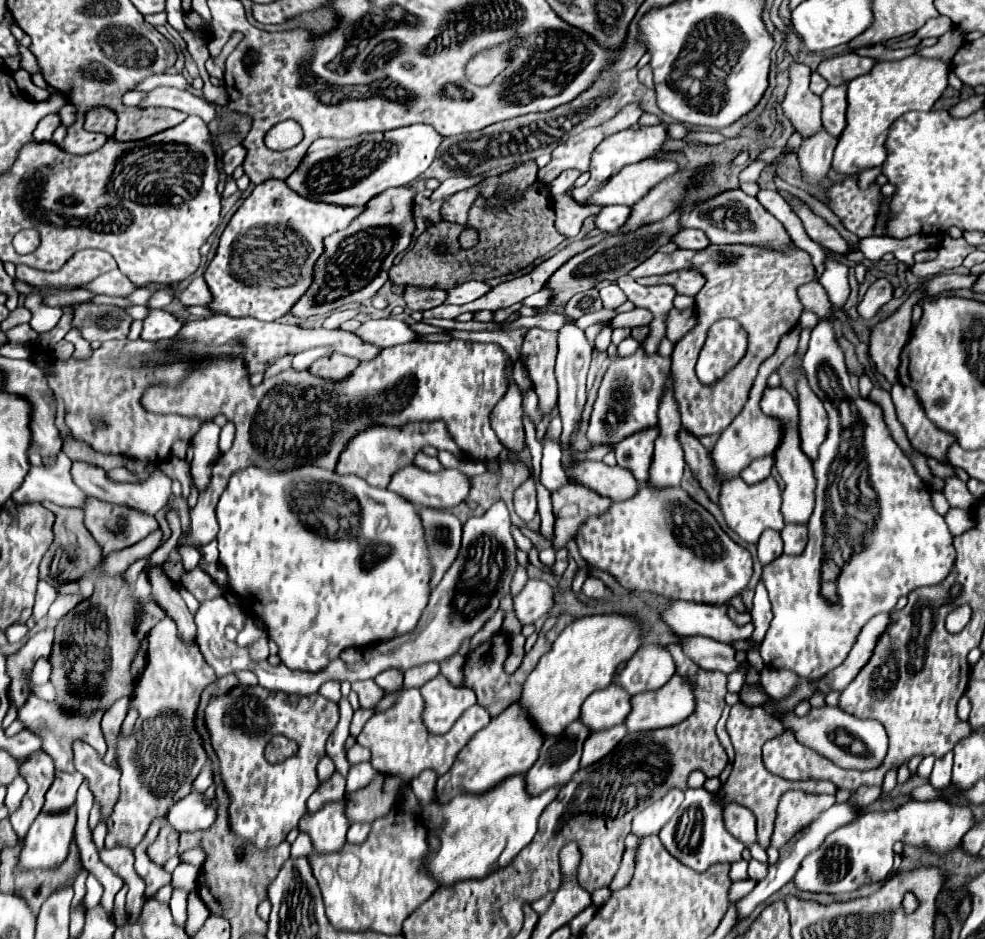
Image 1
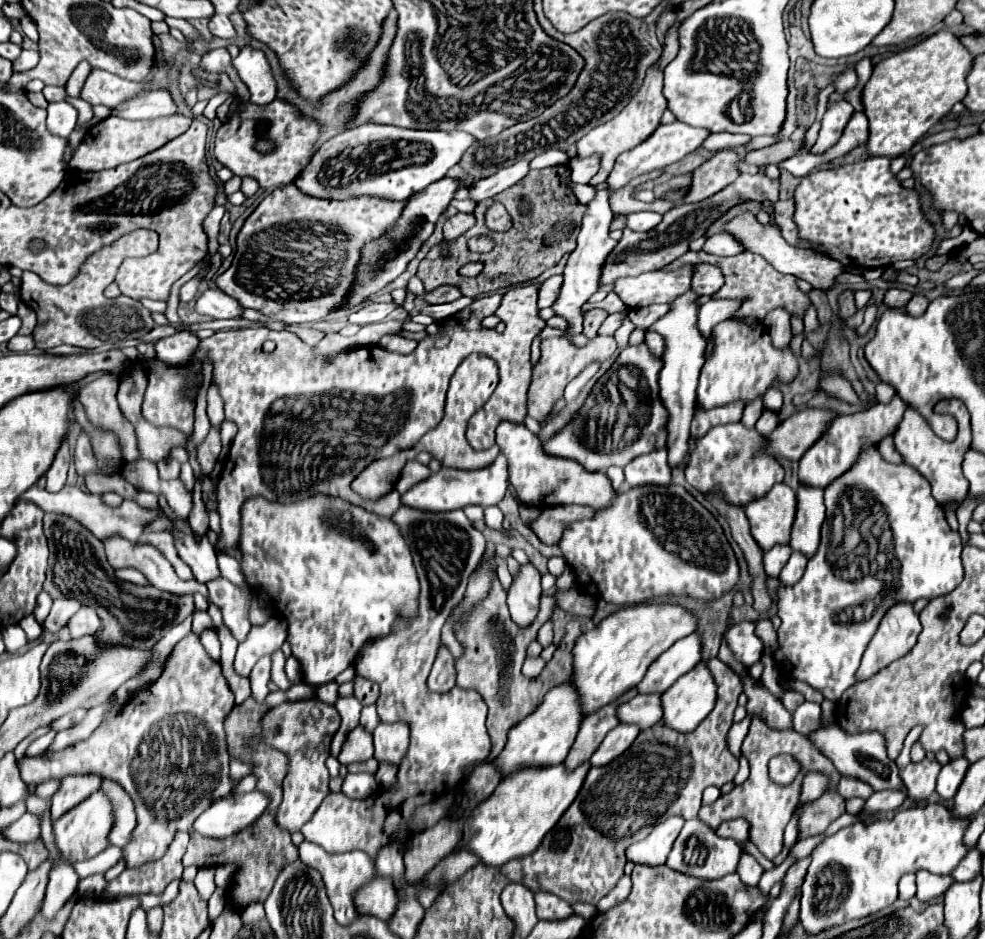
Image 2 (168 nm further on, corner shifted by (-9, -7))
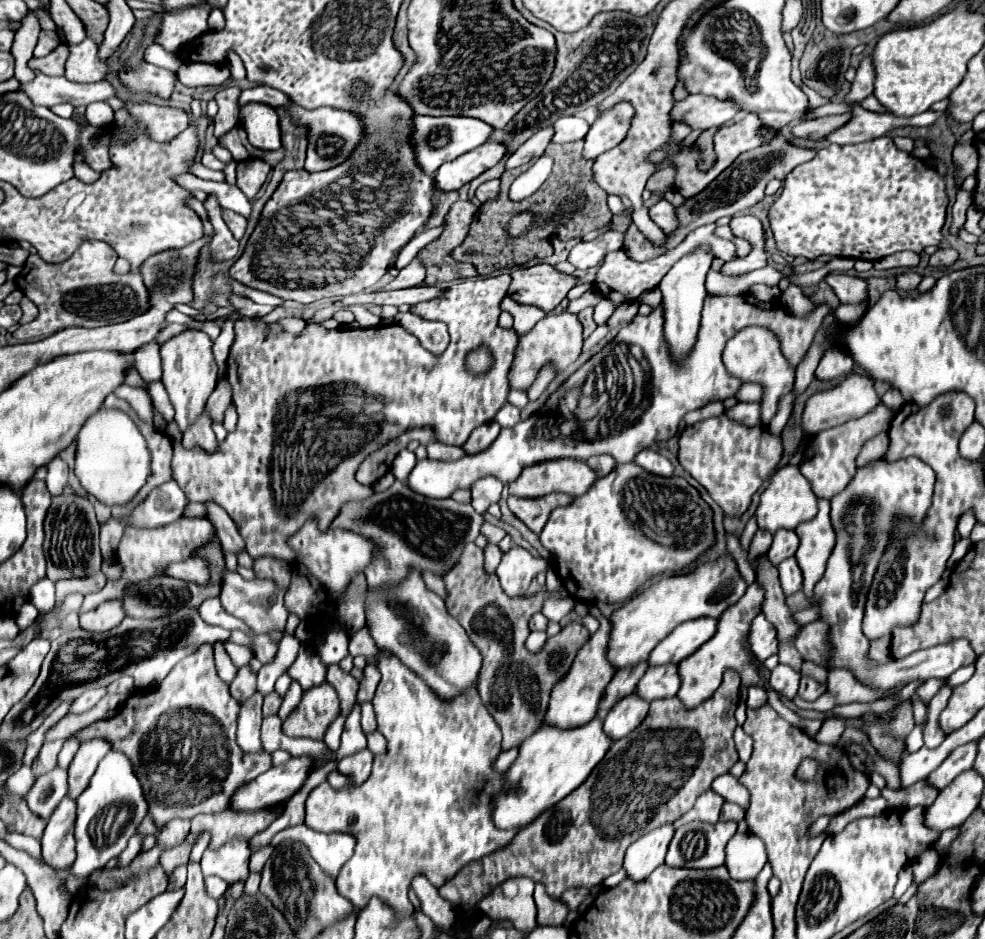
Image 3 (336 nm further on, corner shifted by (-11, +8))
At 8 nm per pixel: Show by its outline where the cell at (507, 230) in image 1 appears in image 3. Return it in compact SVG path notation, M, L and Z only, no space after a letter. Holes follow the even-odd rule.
M582 140L570 142L570 144L550 144L546 148L546 156L554 160L554 168L548 176L548 180L528 198L520 202L512 202L508 198L510 182L514 182L528 166L520 166L514 170L506 170L500 178L502 192L496 200L488 200L480 206L478 214L474 216L474 222L470 226L470 234L466 240L452 252L452 256L460 262L472 262L480 276L490 276L496 270L522 266L534 258L546 258L550 256L550 238L552 234L560 236L562 240L570 238L584 238L586 234L594 230L602 230L612 220L612 214L606 204L606 192L592 180L592 160L584 160L582 156ZM534 208L536 218L532 228L520 236L520 238L508 238L506 236L506 224L512 216L516 216L522 210Z

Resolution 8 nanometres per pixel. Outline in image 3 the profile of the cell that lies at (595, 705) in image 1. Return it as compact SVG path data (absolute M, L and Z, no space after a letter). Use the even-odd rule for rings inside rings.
M662 664L656 668L648 668L646 676L638 684L638 694L652 702L656 698L668 698L676 696L680 688L680 676L678 676L678 666L676 664Z

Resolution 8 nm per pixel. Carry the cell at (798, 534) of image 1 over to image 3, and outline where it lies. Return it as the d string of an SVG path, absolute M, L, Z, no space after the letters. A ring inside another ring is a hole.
M786 558L778 566L778 572L780 572L780 586L782 586L786 598L796 594L802 588L802 572L796 564L796 558Z

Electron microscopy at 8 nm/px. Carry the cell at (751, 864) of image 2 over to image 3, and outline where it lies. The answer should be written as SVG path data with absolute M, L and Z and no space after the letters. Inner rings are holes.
M736 832L732 840L726 844L724 866L728 868L728 874L734 880L754 880L766 862L768 856L764 842L750 832Z

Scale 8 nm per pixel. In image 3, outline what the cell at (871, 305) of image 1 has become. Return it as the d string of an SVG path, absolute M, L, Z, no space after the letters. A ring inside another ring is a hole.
M904 272L904 274L896 276L898 288L900 288L900 290L906 290L906 292L916 290L916 288L918 288L918 284L920 284L920 280L922 280L922 276L920 276L920 274L916 274L916 272Z

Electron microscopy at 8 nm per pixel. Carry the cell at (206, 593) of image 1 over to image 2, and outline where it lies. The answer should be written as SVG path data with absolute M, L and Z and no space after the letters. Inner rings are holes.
M112 535L110 539L104 539L104 547L112 567L134 567L148 577L150 585L174 595L202 593L208 597L204 583L200 585L198 581L180 579L170 567L170 561L152 543L136 545L128 539L122 539L120 535Z

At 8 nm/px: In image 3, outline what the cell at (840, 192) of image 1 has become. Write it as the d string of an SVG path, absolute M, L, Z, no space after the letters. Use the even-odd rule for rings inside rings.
M882 136L852 146L828 144L810 162L796 166L786 176L782 194L770 206L768 220L776 248L786 256L804 256L808 260L818 256L840 256L876 262L902 250L920 254L930 244L938 246L944 240L942 226L946 208L948 194L942 176L912 154L898 150L890 136Z

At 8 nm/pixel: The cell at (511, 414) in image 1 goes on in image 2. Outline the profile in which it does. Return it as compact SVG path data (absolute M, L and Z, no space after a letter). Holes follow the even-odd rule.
M502 421L496 429L496 445L500 447L500 453L506 455L510 483L516 491L516 497L526 505L548 507L558 503L576 503L576 505L590 505L594 509L604 509L614 501L614 495L618 493L612 487L606 473L600 471L592 473L572 459L548 455L544 451L542 441L534 433L530 433L524 423Z

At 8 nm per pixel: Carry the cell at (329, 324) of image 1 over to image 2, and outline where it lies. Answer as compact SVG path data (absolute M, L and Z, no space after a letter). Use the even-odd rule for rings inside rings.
M370 303L370 305L364 305L356 311L352 311L348 315L348 323L356 323L360 327L370 325L370 323L378 323L386 315L390 315L390 311L394 311L396 307L398 307L396 303Z

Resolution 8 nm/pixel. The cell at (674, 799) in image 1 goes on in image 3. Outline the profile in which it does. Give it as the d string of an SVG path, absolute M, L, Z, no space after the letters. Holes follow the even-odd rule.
M664 824L630 844L624 856L626 878L630 878L632 882L644 882L644 878L648 878L658 866L662 866L672 836L672 824Z

